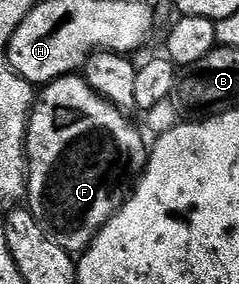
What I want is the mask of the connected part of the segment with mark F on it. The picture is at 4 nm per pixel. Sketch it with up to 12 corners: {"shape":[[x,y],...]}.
{"shape":[[83,77],[28,117],[26,206],[83,253],[146,159],[141,128]]}

